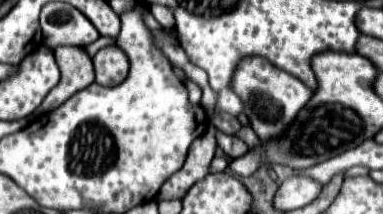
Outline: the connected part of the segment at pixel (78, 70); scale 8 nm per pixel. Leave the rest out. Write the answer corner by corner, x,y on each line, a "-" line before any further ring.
62,46
62,48
54,50
54,56
56,56
56,64
58,64
62,76
60,76
60,82
56,84
56,88
52,88
52,92
48,92
48,96
44,98
44,104
40,104
40,110
36,110
36,114
44,114
44,112
58,108
72,94
80,92
82,88
86,88
94,82
92,60
82,48

